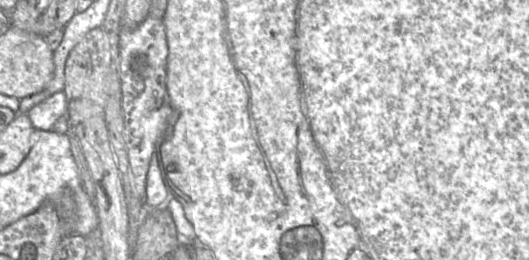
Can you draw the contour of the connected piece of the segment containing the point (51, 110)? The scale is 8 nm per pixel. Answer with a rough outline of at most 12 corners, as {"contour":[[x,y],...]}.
{"contour":[[63,90],[32,107],[35,129],[52,131],[67,112]]}

